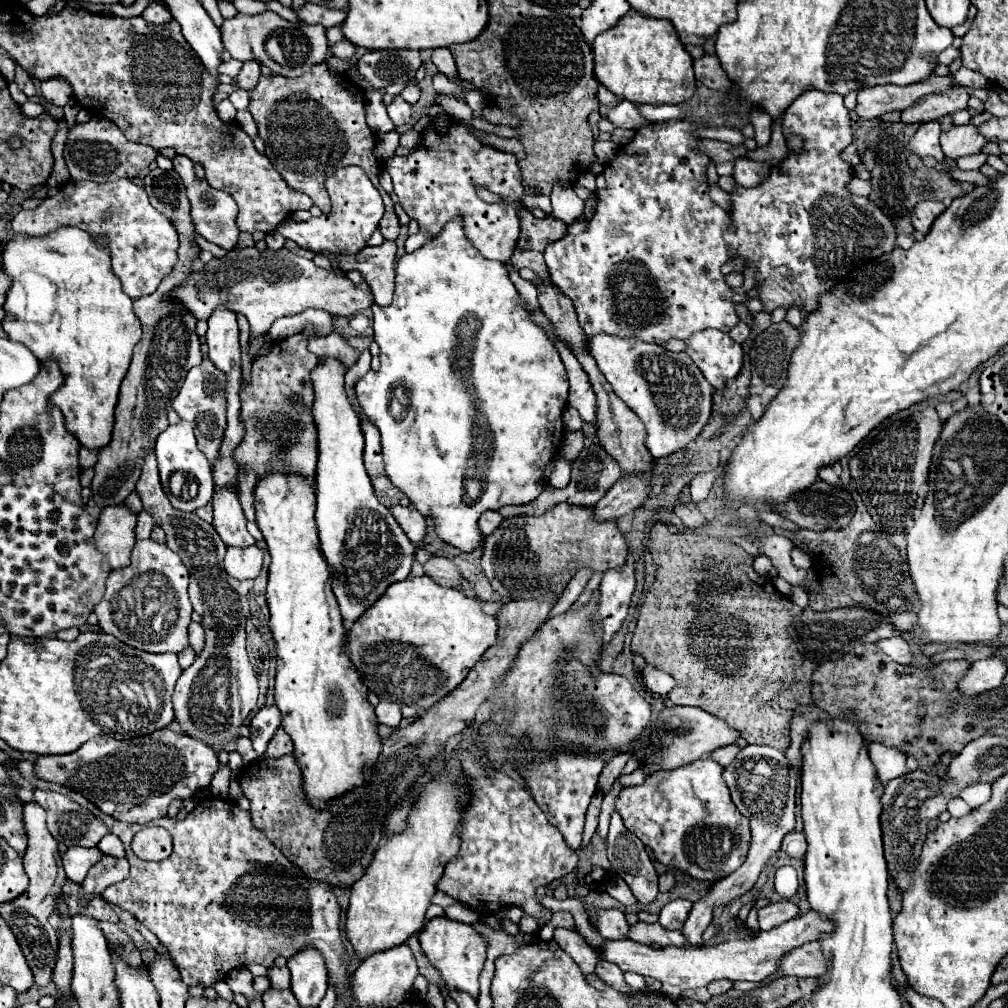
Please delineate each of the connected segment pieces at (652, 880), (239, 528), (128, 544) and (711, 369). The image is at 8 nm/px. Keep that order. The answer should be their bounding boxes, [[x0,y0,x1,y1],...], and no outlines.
[[608,812,658,904],[212,492,256,546],[96,504,136,570],[684,328,744,390]]

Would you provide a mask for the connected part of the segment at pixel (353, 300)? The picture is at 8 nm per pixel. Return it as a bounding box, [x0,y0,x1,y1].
[170,248,374,336]

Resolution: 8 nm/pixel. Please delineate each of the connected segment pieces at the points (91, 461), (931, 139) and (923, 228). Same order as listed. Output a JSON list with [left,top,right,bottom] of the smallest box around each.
[[80,446,98,469],[908,120,944,162],[912,200,946,234]]

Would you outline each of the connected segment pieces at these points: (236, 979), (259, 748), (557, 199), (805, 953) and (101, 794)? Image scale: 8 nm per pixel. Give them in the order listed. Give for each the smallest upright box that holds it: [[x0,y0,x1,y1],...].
[[226,968,260,998],[250,706,280,756],[550,182,584,224],[780,941,828,976],[34,728,218,824]]

